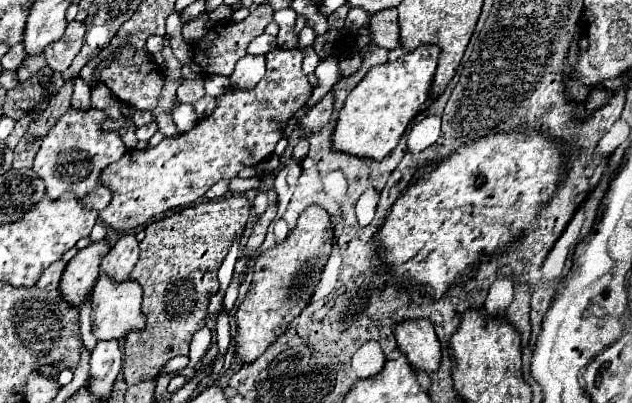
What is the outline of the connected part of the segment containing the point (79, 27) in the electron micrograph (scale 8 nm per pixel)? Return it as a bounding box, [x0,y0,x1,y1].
[44,21,86,73]

